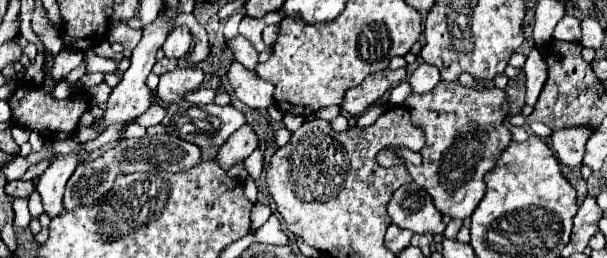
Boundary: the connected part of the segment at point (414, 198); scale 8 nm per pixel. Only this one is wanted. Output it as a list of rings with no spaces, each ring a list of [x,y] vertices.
[[[416,182],[400,186],[390,204],[388,214],[400,228],[408,228],[414,234],[442,234],[442,214],[436,210],[432,198]]]

